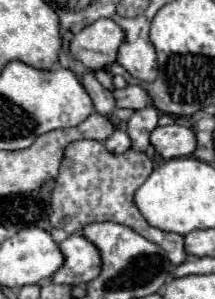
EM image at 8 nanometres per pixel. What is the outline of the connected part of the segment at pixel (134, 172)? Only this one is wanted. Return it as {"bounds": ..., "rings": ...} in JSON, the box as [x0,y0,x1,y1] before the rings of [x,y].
{"bounds":[50,140,188,266],"rings":[[[76,140],[66,146],[60,164],[60,174],[56,176],[56,186],[52,190],[52,212],[50,224],[62,228],[68,234],[80,234],[84,226],[92,222],[116,222],[132,228],[140,236],[162,246],[168,258],[178,266],[188,254],[184,250],[184,236],[170,234],[150,226],[134,204],[134,192],[152,174],[152,162],[144,152],[126,150],[124,154],[112,154],[102,142],[96,140]]]}

